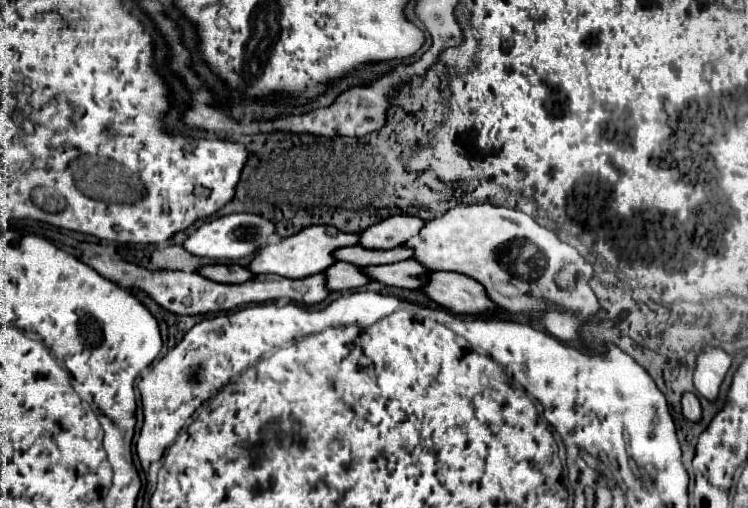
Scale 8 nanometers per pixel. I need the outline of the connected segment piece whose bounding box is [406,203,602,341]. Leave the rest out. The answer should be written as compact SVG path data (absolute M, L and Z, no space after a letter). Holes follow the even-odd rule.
M490 203L458 205L442 217L428 221L406 245L416 251L414 259L430 271L454 271L476 279L502 309L544 325L560 341L580 341L580 325L590 317L598 317L602 311L590 289L592 265L576 249L562 243L552 231L540 227L522 211L494 207ZM558 261L574 261L582 273L572 293L558 291L554 285L554 267L558 267Z

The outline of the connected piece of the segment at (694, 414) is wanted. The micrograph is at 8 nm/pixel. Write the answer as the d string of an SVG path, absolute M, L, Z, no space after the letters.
M684 393L682 395L682 413L688 421L692 423L700 423L702 419L702 407L700 407L700 401L694 393Z

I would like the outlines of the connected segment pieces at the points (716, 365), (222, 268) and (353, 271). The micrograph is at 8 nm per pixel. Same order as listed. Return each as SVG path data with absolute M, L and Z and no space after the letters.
M702 347L698 361L696 361L696 371L694 371L694 387L696 391L706 397L708 401L716 401L720 393L720 385L732 365L732 359L728 353L724 353L718 347Z
M208 265L208 267L202 267L202 271L198 273L216 283L232 283L232 285L246 283L254 277L254 273L242 265Z
M338 261L332 267L328 267L326 277L328 277L328 287L332 291L352 291L372 281L360 267L344 261Z

